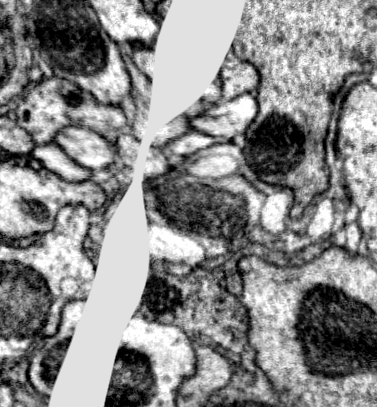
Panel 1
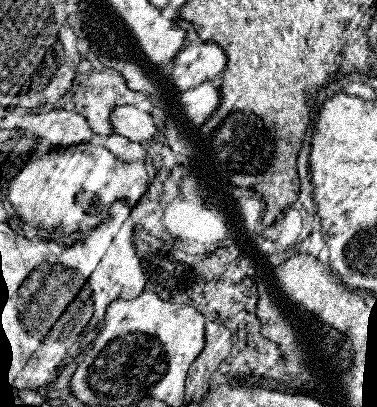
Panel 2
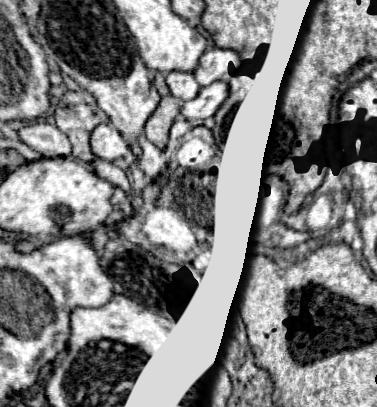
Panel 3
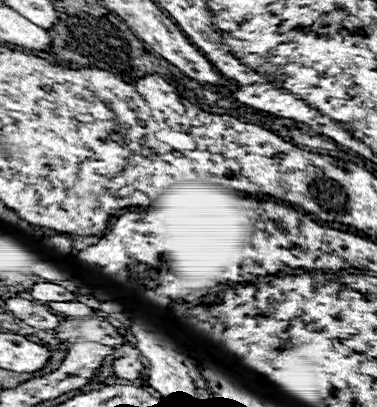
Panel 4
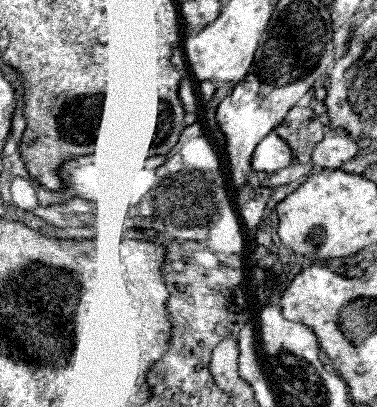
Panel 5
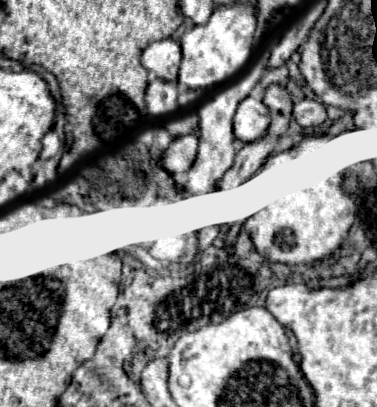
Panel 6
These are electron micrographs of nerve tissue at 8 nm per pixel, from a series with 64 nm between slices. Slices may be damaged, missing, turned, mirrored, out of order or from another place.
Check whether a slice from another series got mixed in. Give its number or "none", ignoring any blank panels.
4

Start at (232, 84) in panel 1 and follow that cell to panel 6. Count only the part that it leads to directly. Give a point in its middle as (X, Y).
(163, 57)

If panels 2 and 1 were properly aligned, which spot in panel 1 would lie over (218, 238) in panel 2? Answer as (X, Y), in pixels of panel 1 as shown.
(202, 259)

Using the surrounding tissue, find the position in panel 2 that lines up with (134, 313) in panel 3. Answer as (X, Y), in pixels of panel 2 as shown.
(156, 305)

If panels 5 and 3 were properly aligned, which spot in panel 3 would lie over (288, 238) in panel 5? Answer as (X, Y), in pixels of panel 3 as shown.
(98, 220)

